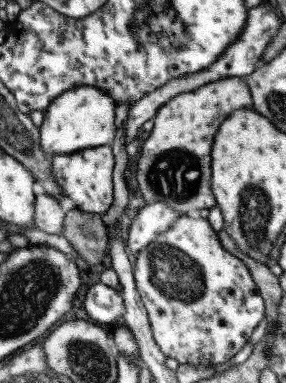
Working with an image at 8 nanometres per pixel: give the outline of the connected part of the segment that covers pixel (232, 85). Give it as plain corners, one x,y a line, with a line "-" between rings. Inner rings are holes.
224,77
164,102
154,114
153,127
136,159
136,185
144,203
159,201
183,216
196,209
211,209
215,205
210,190
213,135
230,112
251,105
247,83
240,77

